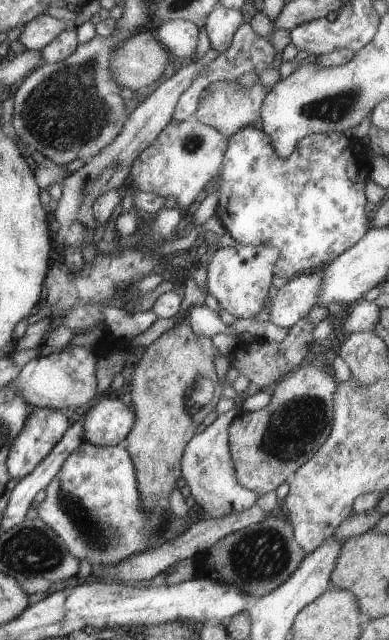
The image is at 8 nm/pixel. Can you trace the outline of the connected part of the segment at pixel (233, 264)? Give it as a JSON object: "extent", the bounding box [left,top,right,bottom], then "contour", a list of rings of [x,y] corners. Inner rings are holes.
{"extent":[207,243,280,318],"contour":[[[236,243],[235,246],[219,247],[208,256],[207,292],[220,303],[221,308],[235,318],[255,318],[268,306],[270,286],[274,278],[274,265],[280,258],[280,251],[272,245],[251,245]]]}

